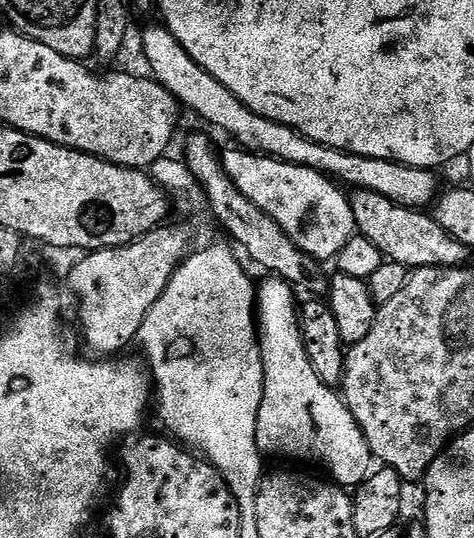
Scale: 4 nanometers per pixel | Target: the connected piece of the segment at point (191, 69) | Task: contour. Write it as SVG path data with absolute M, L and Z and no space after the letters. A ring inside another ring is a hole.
M161 23L143 30L142 56L150 67L149 75L162 84L164 90L168 90L168 94L172 94L179 105L192 110L210 125L234 136L245 151L322 172L350 190L363 188L376 194L384 194L384 198L405 208L429 209L440 195L438 180L434 177L437 175L431 169L413 168L395 160L341 152L312 142L294 128L256 115L240 98L236 98L236 94L232 94L232 90L228 90L228 86L216 82L216 78L212 78L208 70L201 68L192 58L192 54L188 54L188 50L184 50L184 46L180 46L180 42Z

